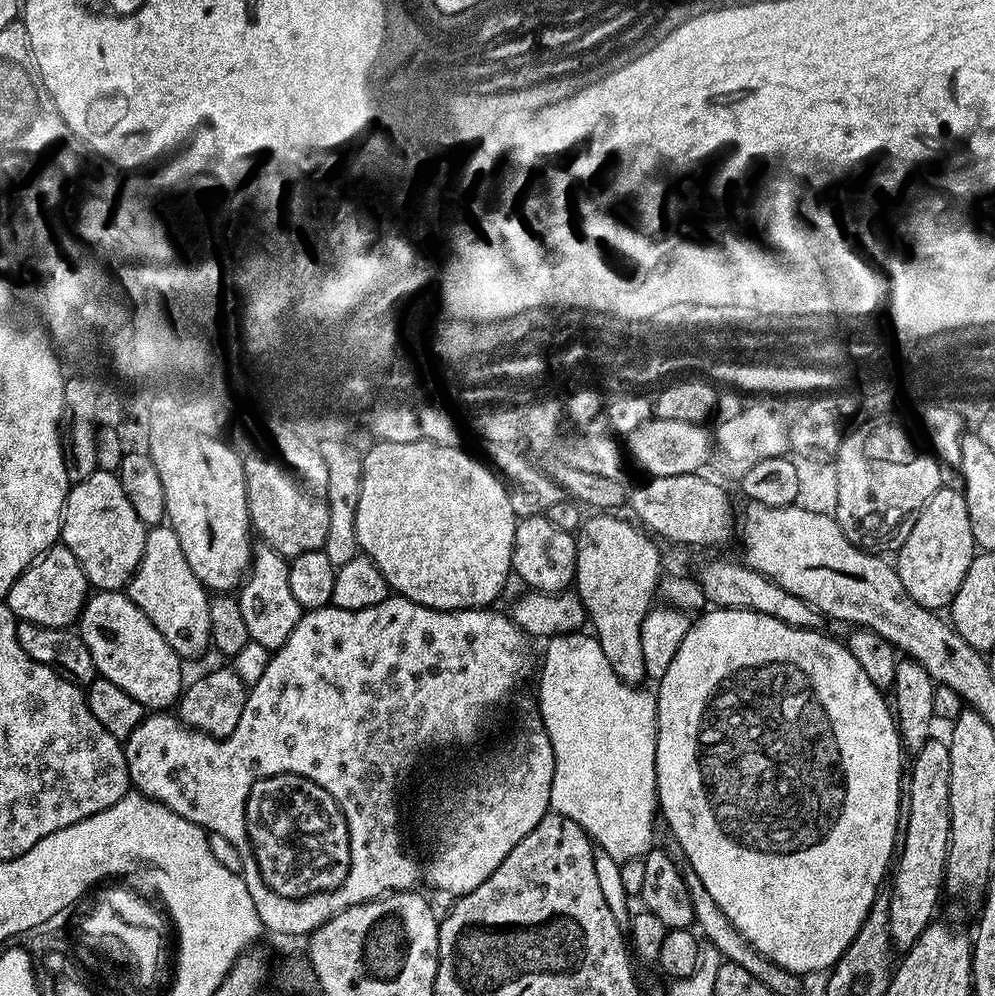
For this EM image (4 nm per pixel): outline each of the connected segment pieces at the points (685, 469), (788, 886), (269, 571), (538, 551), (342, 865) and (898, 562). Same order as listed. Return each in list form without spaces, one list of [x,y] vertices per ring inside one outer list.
[[[653,418],[638,426],[626,438],[626,452],[633,460],[636,459],[642,467],[648,471],[649,477],[654,476],[673,476],[674,474],[690,474],[691,472],[699,473],[700,468],[707,460],[711,461],[714,456],[714,436],[706,430],[703,423],[695,424],[690,421],[665,420],[663,418]]]
[[[713,607],[708,611],[705,611],[699,617],[699,619],[701,618],[700,621],[696,620],[691,625],[689,632],[682,638],[681,645],[678,646],[673,661],[667,667],[665,676],[658,681],[660,689],[655,689],[654,692],[656,697],[656,798],[658,808],[662,813],[663,823],[664,820],[668,823],[668,828],[672,831],[673,838],[680,843],[680,848],[684,851],[686,864],[697,872],[703,885],[706,886],[706,890],[710,892],[710,897],[714,898],[718,906],[722,908],[722,913],[726,914],[730,922],[748,939],[749,943],[757,951],[761,952],[766,959],[773,960],[778,966],[785,968],[786,971],[795,972],[800,978],[806,977],[807,972],[822,972],[824,974],[833,965],[836,965],[838,960],[842,958],[843,952],[854,941],[855,935],[858,934],[858,930],[861,929],[868,913],[870,913],[871,904],[874,902],[876,895],[882,890],[883,884],[880,883],[883,882],[884,875],[886,875],[885,880],[889,875],[890,865],[893,863],[894,853],[898,848],[898,829],[902,824],[902,776],[900,780],[900,752],[902,753],[902,745],[900,742],[900,729],[896,726],[896,717],[889,701],[888,704],[884,701],[885,693],[876,688],[874,682],[870,682],[870,678],[866,678],[866,670],[862,670],[862,666],[858,666],[858,662],[854,662],[854,654],[850,654],[850,650],[841,641],[839,644],[838,641],[831,640],[828,636],[823,636],[820,630],[795,628],[778,618],[770,618],[766,614],[758,614],[750,610]]]
[[[260,546],[253,551],[252,562],[248,569],[246,579],[238,589],[238,599],[242,606],[242,618],[246,621],[246,630],[250,630],[250,640],[258,642],[258,646],[266,646],[269,650],[281,648],[290,638],[294,626],[298,626],[302,609],[298,598],[294,598],[294,593],[290,590],[290,570],[289,561],[282,554],[278,554],[273,548]]]
[[[525,516],[517,523],[512,547],[512,572],[537,592],[563,592],[576,578],[576,536],[564,532],[546,516]]]
[[[283,772],[254,782],[244,813],[248,823],[250,852],[251,855],[256,855],[255,871],[262,874],[264,884],[270,886],[279,896],[291,900],[317,896],[320,892],[332,891],[346,878],[350,862],[350,834],[346,818],[338,802],[334,802],[334,798],[330,798],[330,794],[322,790],[322,786],[310,782],[310,778]]]
[[[941,486],[924,507],[916,513],[907,529],[906,542],[895,553],[894,567],[906,594],[918,602],[918,606],[944,610],[952,603],[970,562],[978,554],[974,534],[970,534],[970,514],[966,511],[966,498],[959,487]]]

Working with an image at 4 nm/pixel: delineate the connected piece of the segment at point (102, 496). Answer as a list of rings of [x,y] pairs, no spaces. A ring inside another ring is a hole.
[[[97,470],[90,474],[90,478],[77,480],[69,487],[68,496],[64,499],[64,516],[60,519],[60,540],[63,547],[68,548],[70,554],[74,554],[74,558],[78,558],[93,589],[121,591],[142,562],[147,537],[148,528],[142,522],[142,518],[138,518],[134,506],[130,506],[130,498],[126,498],[126,490],[122,490],[122,482],[117,473]]]

